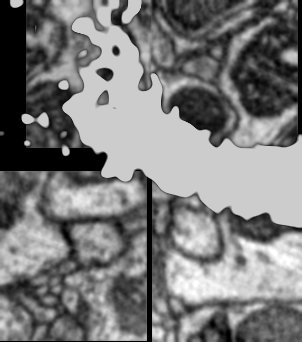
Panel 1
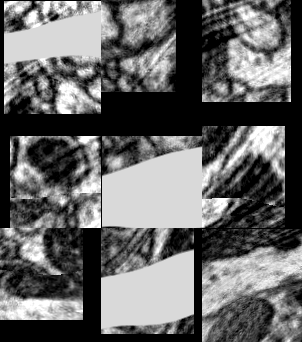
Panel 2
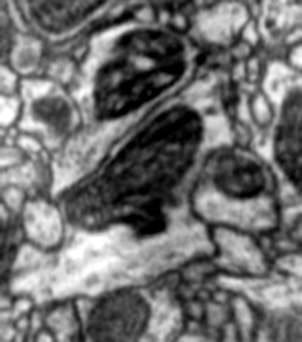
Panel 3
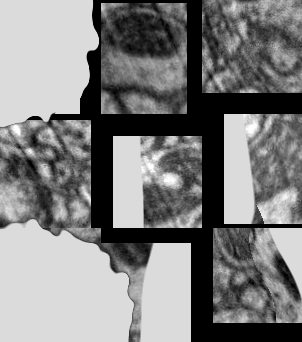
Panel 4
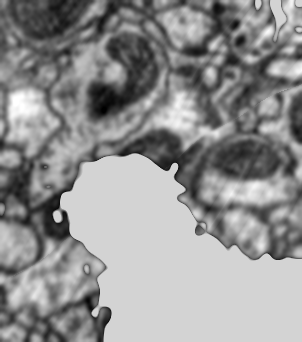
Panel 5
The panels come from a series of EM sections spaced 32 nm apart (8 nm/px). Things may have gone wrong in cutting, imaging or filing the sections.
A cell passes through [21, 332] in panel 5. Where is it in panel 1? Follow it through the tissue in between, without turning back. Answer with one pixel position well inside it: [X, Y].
[156, 333]

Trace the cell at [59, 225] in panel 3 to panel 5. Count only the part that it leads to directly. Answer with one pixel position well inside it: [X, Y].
[8, 245]

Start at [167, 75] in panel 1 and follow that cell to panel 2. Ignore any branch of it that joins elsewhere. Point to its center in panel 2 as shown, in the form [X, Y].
[50, 161]

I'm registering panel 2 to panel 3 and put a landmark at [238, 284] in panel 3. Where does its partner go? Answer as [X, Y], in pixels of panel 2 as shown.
[134, 63]

